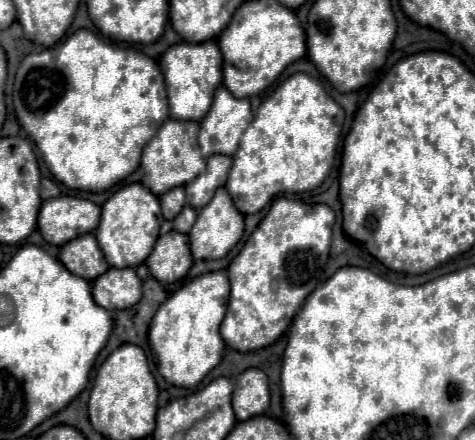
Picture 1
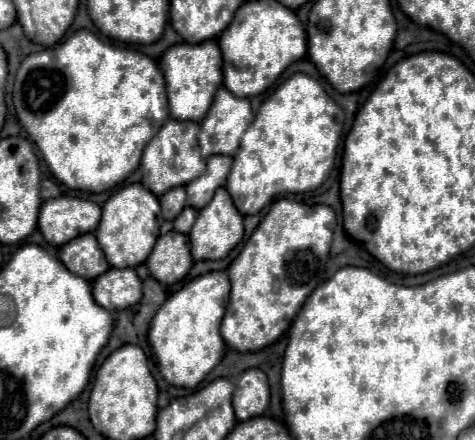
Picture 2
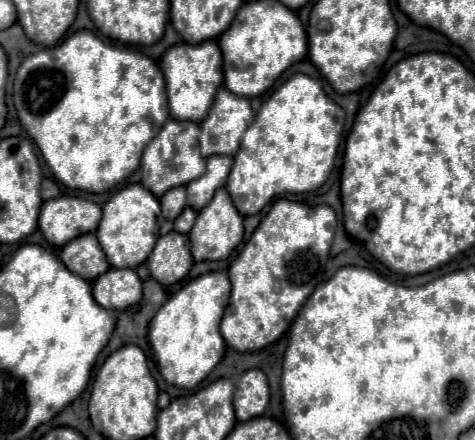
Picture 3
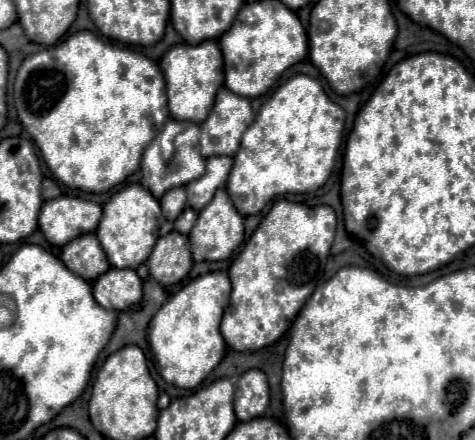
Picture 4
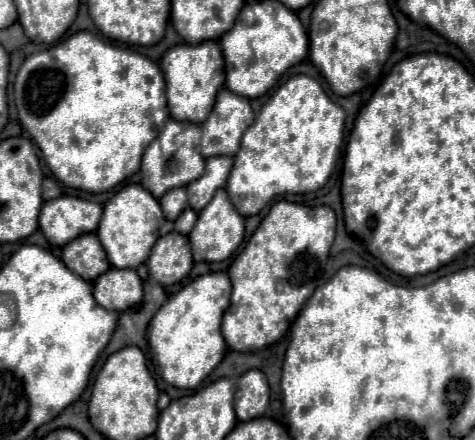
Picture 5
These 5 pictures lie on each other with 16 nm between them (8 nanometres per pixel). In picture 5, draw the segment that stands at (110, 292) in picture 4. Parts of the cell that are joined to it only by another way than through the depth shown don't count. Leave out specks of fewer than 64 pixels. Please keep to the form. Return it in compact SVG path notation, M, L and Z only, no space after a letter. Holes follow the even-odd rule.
M110 268L94 282L94 298L102 308L122 312L142 300L142 280L136 270Z

